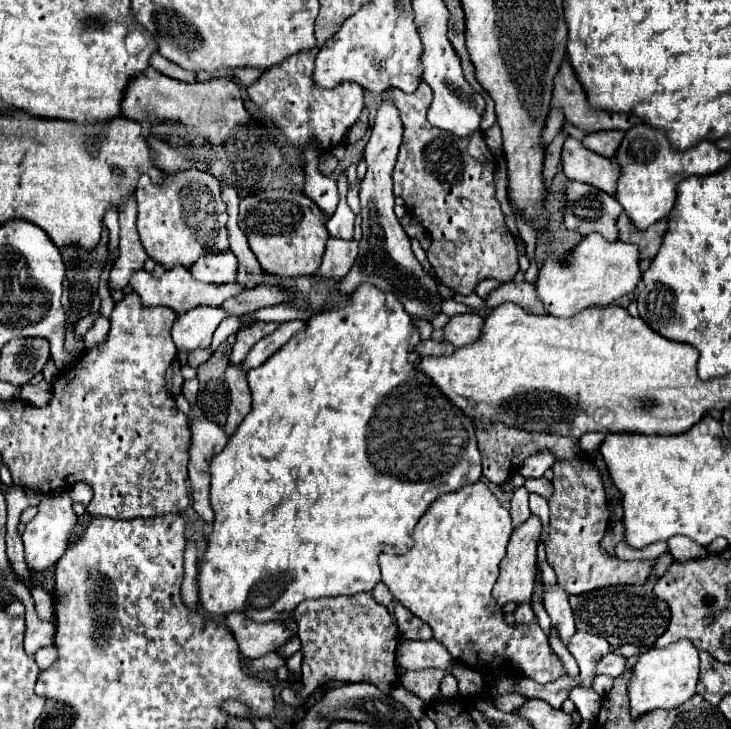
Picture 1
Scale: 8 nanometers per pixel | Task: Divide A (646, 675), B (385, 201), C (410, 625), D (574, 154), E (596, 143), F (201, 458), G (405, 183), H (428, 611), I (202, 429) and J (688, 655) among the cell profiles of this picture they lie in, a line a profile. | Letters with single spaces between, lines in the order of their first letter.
A J
B
C
D
E
F I
G
H

